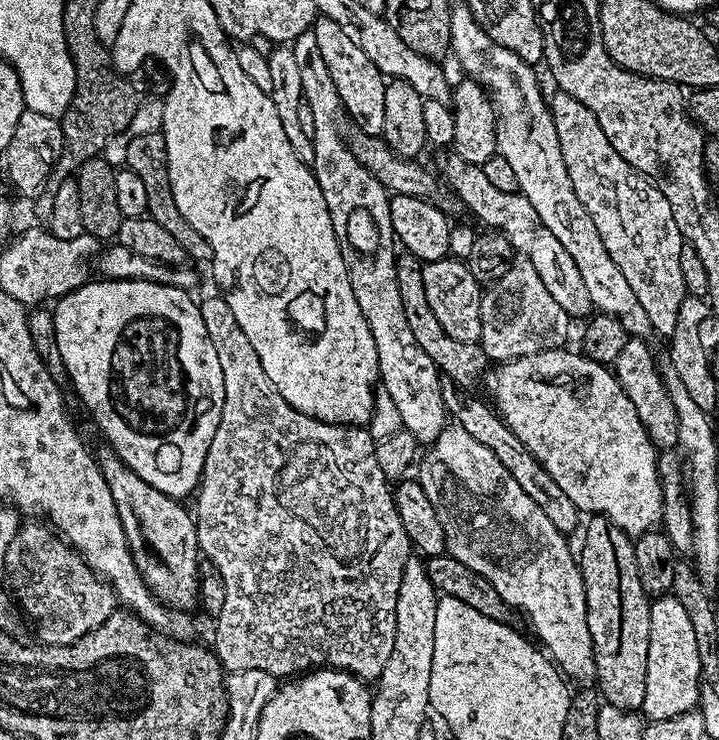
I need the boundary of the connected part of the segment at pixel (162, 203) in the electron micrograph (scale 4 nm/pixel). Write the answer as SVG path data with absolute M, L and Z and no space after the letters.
M163 131L132 136L130 146L126 150L124 164L130 170L134 170L134 174L138 174L138 179L145 186L146 206L148 207L147 216L154 222L158 222L158 226L162 226L174 237L175 241L178 242L178 246L182 246L184 255L189 261L211 261L210 242L206 242L206 238L202 238L202 234L198 234L198 230L194 230L194 226L190 226L190 222L186 218L182 218L182 210L178 210L178 206L174 202L174 190L170 186L166 138Z

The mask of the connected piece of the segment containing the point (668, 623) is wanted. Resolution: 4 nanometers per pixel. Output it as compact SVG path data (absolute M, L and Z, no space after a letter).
M672 594L655 597L650 603L650 654L646 654L643 715L654 721L693 711L700 702L701 683L697 639L685 607Z

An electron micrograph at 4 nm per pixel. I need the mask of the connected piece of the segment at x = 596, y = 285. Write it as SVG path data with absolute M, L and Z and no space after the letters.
M462 2L457 3L450 14L450 38L450 50L461 62L465 77L479 80L492 100L492 107L496 109L498 155L510 162L518 178L519 192L530 198L542 222L553 232L554 238L562 242L570 258L574 258L586 290L590 290L593 309L605 317L618 318L629 337L651 337L652 323L650 318L646 318L646 310L642 310L642 302L638 302L638 294L630 290L626 274L622 274L614 258L610 258L590 214L586 214L586 206L582 206L582 202L578 202L578 194L574 194L574 185L570 182L566 161L562 158L562 146L558 142L552 110L546 96L544 100L540 93L540 84L532 73L535 72L533 65L522 62L522 58L506 50L506 46L498 46L498 42L494 42L494 38L478 26L474 14L470 14Z

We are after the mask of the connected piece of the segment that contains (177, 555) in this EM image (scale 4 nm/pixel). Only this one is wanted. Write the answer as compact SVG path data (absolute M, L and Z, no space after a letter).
M110 446L95 449L96 465L100 467L106 486L110 486L110 498L118 506L118 518L126 534L126 542L132 551L134 562L148 583L148 589L161 604L181 613L196 608L200 594L202 564L200 549L196 547L196 520L193 513L183 508L175 496L154 490L150 482L138 478L123 458Z

